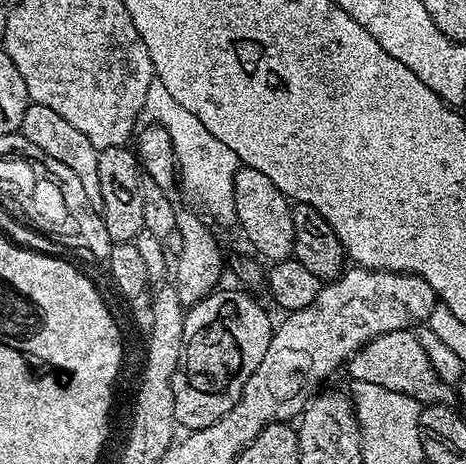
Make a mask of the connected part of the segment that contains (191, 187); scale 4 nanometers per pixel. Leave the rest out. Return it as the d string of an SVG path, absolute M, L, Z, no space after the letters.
M154 78L148 84L144 112L153 123L163 126L170 136L178 169L178 176L187 196L202 206L222 224L233 225L235 216L234 180L239 168L238 157L226 144L212 135L200 120L173 100L164 84Z

